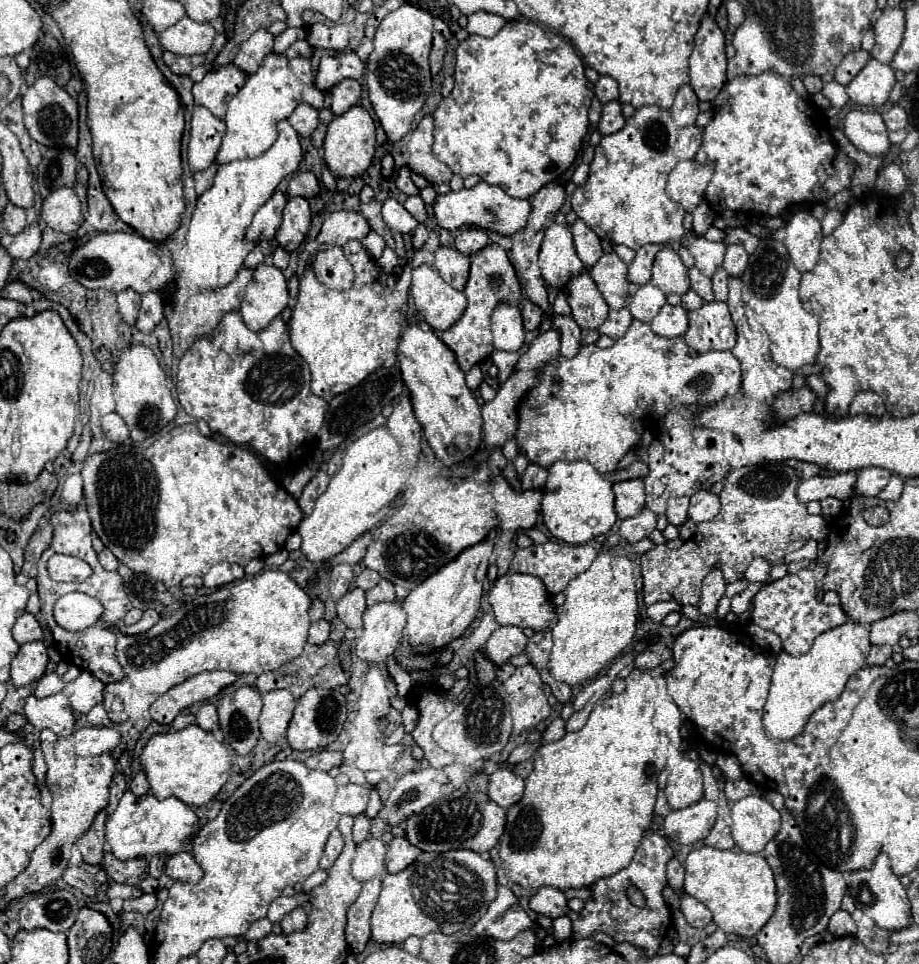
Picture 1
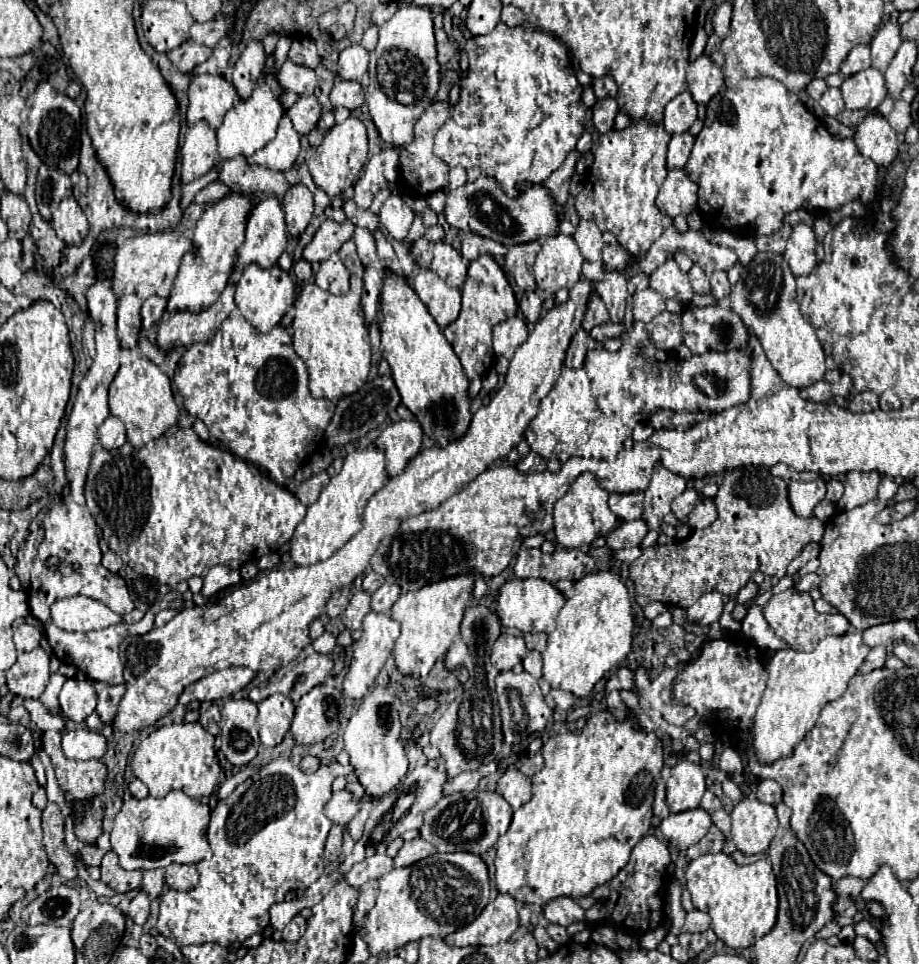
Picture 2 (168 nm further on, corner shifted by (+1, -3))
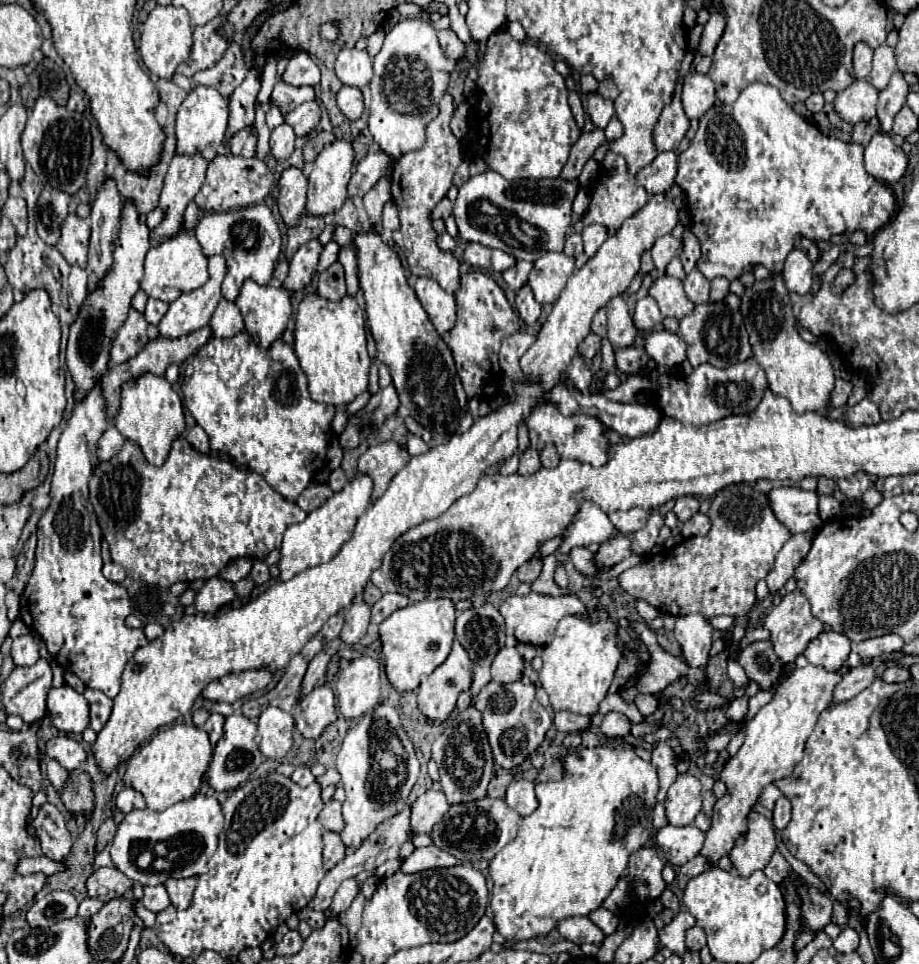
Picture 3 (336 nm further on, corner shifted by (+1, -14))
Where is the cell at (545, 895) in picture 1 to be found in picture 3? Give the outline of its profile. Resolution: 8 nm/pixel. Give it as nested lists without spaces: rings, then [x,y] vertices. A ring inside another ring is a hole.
[[[572,916],[558,924],[558,932],[562,938],[574,942],[574,944],[596,944],[600,946],[604,940],[604,932],[586,916]]]

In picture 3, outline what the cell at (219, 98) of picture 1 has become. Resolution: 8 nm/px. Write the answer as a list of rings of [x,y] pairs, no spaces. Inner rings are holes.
[[[208,86],[194,88],[186,102],[182,102],[176,116],[176,154],[202,154],[204,160],[212,160],[224,142],[224,132],[228,126],[228,100],[218,94],[218,90]]]

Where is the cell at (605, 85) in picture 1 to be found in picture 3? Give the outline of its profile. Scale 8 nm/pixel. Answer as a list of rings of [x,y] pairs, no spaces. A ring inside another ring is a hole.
[[[610,76],[604,78],[604,80],[600,82],[600,86],[598,86],[598,94],[604,96],[604,98],[610,98],[610,100],[614,100],[614,98],[618,96],[618,88],[616,88],[616,84],[614,84],[614,80],[612,80]]]

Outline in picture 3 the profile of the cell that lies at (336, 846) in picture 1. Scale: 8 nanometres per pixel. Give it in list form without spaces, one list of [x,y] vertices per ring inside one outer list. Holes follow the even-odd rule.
[[[324,832],[324,850],[322,850],[322,858],[324,858],[324,868],[332,870],[342,858],[344,858],[344,844],[340,840],[340,836],[336,832]]]

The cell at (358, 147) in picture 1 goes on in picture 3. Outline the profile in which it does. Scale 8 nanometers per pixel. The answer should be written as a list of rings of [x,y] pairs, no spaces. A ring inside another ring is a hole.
[[[336,140],[328,144],[318,158],[314,160],[314,170],[310,172],[310,184],[308,184],[308,202],[306,202],[306,214],[308,216],[326,216],[342,208],[344,200],[348,198],[346,186],[354,170],[354,150],[352,144],[346,140]]]

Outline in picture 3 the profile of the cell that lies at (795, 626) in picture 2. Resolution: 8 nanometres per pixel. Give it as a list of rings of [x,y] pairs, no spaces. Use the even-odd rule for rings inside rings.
[[[822,632],[808,644],[804,656],[808,658],[810,664],[834,672],[848,660],[850,652],[852,652],[852,642],[844,634]]]

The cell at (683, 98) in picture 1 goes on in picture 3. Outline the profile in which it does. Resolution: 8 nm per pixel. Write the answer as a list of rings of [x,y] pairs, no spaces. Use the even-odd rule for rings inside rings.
[[[677,82],[672,102],[662,108],[658,122],[654,126],[652,140],[654,140],[654,146],[658,152],[674,150],[690,126],[690,122],[682,110],[681,93],[682,84]]]

